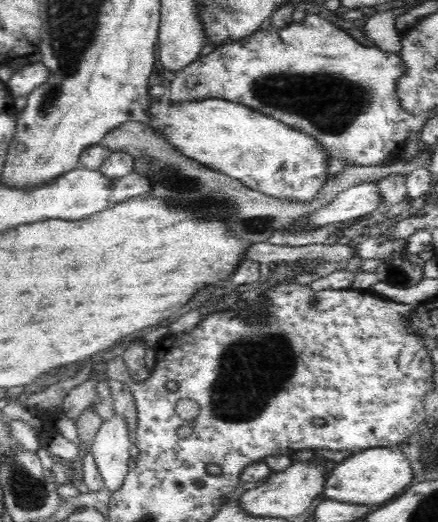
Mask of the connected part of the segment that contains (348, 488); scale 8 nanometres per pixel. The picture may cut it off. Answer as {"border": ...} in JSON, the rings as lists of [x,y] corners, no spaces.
{"border":[[[376,446],[335,463],[335,467],[328,472],[322,493],[325,498],[347,503],[382,505],[390,498],[399,496],[408,484],[412,484],[412,478],[412,466],[401,448]]]}

